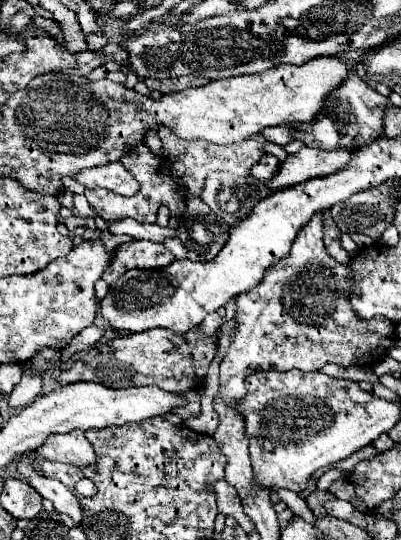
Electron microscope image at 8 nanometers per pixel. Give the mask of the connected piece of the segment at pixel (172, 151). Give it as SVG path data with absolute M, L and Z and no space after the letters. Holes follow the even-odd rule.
M158 130L158 136L164 144L164 148L162 148L164 156L156 156L156 154L152 154L152 150L146 144L140 144L140 146L136 146L136 150L132 150L132 154L124 154L124 158L120 160L120 164L126 166L128 172L132 172L134 178L140 182L140 190L132 198L108 192L104 188L94 188L94 190L84 192L88 202L94 206L94 210L104 220L116 220L116 218L130 216L138 222L154 224L156 212L162 204L168 206L170 216L178 218L184 212L190 198L200 198L210 170L228 170L228 172L234 172L236 176L248 176L252 166L266 154L264 144L268 142L262 134L246 138L244 142L236 142L232 146L216 146L216 144L204 142L204 140L196 140L196 142L180 140L180 138L176 138L176 134L172 134L172 130ZM174 160L176 160L176 176L170 170Z

